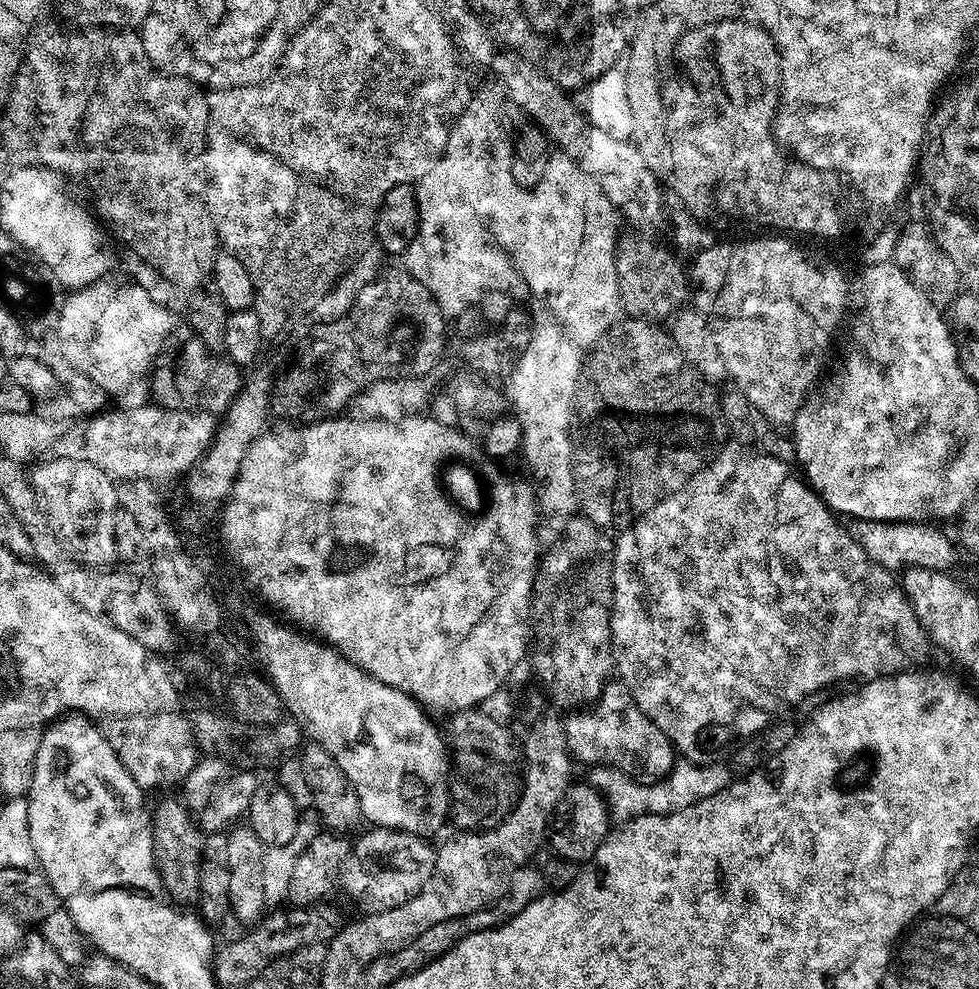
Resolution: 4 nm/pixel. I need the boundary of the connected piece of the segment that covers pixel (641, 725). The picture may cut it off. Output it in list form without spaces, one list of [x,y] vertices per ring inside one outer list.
[[[610,682],[604,688],[596,703],[591,705],[590,710],[576,710],[571,713],[572,717],[564,720],[564,733],[568,750],[573,761],[580,760],[587,766],[607,766],[622,770],[631,780],[636,780],[639,784],[656,784],[660,780],[666,779],[672,771],[672,765],[677,763],[678,756],[672,744],[658,730],[634,702],[634,698],[628,693],[628,687],[623,682]]]

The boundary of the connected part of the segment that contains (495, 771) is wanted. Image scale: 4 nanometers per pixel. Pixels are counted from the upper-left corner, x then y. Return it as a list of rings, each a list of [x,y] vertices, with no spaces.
[[[460,754],[464,756],[455,757],[454,764],[460,769],[455,769],[454,775],[450,780],[450,820],[454,825],[460,827],[459,831],[464,834],[479,834],[482,832],[491,832],[505,820],[506,817],[512,815],[512,806],[514,803],[514,788],[512,792],[512,784],[508,781],[508,776],[500,768],[495,768],[491,764],[491,759],[485,758],[480,754]]]

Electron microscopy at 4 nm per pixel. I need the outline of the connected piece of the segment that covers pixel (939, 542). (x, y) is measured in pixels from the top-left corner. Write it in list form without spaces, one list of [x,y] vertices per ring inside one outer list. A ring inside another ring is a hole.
[[[854,522],[850,526],[848,533],[859,545],[861,552],[873,565],[887,571],[896,572],[910,565],[928,568],[934,572],[948,572],[952,570],[951,567],[957,562],[960,554],[955,541],[930,522]]]

